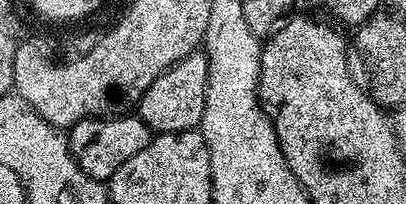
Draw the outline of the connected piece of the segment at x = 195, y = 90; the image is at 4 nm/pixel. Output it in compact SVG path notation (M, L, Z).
M203 53L188 54L154 80L136 105L137 115L147 124L149 130L159 134L197 129L205 111L206 80L208 60Z

